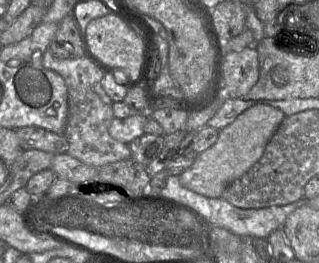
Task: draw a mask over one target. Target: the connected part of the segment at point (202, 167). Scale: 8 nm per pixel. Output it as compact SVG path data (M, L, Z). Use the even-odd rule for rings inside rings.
M265 104L248 108L231 124L219 130L215 144L199 153L194 163L179 175L181 185L208 198L221 198L229 184L242 177L259 161L285 117L281 110Z

